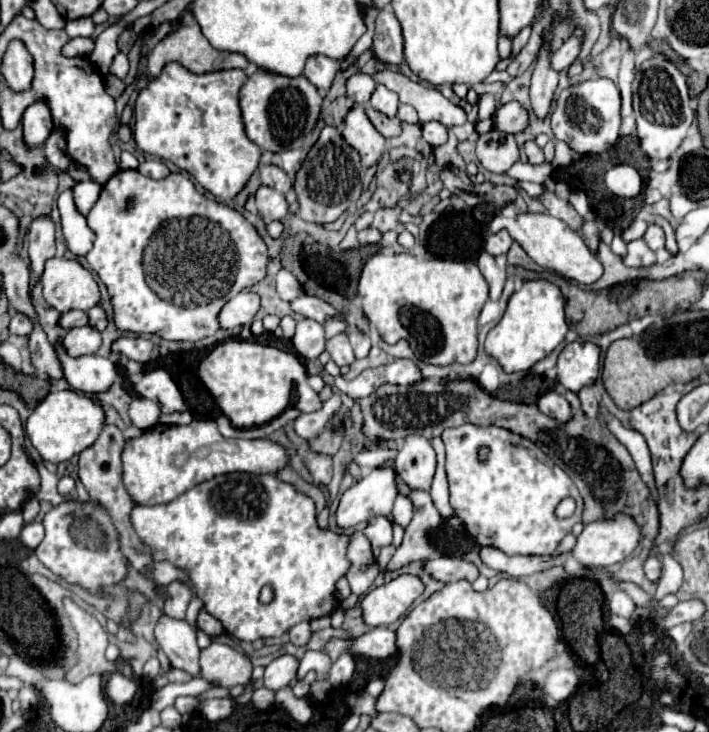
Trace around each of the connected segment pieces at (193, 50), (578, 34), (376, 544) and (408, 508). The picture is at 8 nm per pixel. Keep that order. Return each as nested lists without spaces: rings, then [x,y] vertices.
[[[190,9],[184,11],[182,19],[184,23],[180,23],[180,27],[176,31],[172,31],[170,35],[166,35],[150,53],[148,57],[148,71],[150,75],[158,75],[162,71],[162,67],[168,63],[168,61],[178,61],[182,63],[184,67],[188,67],[190,71],[194,73],[210,73],[210,71],[220,71],[220,69],[246,69],[250,65],[250,61],[240,55],[240,53],[228,53],[228,51],[216,51],[208,39],[200,33],[200,27],[196,25],[196,19],[192,15]]]
[[[576,27],[572,37],[568,41],[564,41],[564,45],[552,55],[552,67],[556,71],[562,71],[562,69],[570,67],[570,63],[578,57],[578,53],[582,49],[582,39],[584,39],[584,29]]]
[[[376,517],[374,521],[370,521],[366,525],[364,535],[368,537],[368,541],[372,545],[374,557],[378,557],[380,549],[392,543],[392,523],[386,517]]]
[[[398,495],[396,503],[394,503],[394,519],[396,519],[396,523],[400,527],[406,527],[412,521],[412,515],[414,515],[412,499],[404,497],[404,495]]]

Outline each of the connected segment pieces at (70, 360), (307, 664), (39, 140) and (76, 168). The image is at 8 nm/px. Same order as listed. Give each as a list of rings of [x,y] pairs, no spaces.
[[[58,341],[54,345],[54,349],[56,349],[56,355],[60,357],[60,363],[64,369],[64,379],[78,393],[92,395],[92,393],[106,391],[118,375],[116,365],[110,359],[104,359],[98,355],[68,357],[68,353],[64,353],[62,341]]]
[[[306,651],[306,655],[300,659],[300,667],[298,667],[296,679],[306,677],[308,671],[316,671],[318,675],[328,675],[328,671],[330,671],[328,655],[322,653],[322,651]]]
[[[44,103],[30,105],[24,113],[22,129],[24,129],[24,143],[28,149],[42,147],[54,129],[48,107]]]
[[[70,163],[66,173],[68,173],[74,181],[94,181],[94,179],[92,179],[92,175],[88,173],[88,169],[86,169],[86,167],[82,167],[82,165],[78,165],[78,163]]]

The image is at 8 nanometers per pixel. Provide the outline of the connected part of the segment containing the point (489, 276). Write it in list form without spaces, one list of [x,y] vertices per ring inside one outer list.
[[[482,253],[478,257],[478,267],[484,275],[484,279],[488,281],[488,287],[490,287],[490,299],[492,301],[498,301],[500,299],[500,293],[504,289],[504,283],[506,283],[506,255],[488,255],[488,253]]]

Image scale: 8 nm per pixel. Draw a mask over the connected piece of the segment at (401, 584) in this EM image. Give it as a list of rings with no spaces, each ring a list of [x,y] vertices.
[[[402,573],[390,583],[368,591],[360,599],[364,621],[370,627],[390,625],[408,613],[412,603],[424,593],[424,583],[418,575]]]

